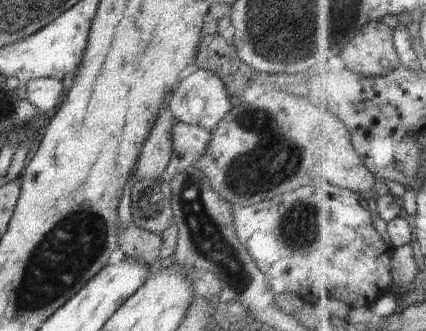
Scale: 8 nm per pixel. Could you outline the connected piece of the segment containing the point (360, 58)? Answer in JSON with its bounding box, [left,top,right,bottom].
[339,21,400,76]

